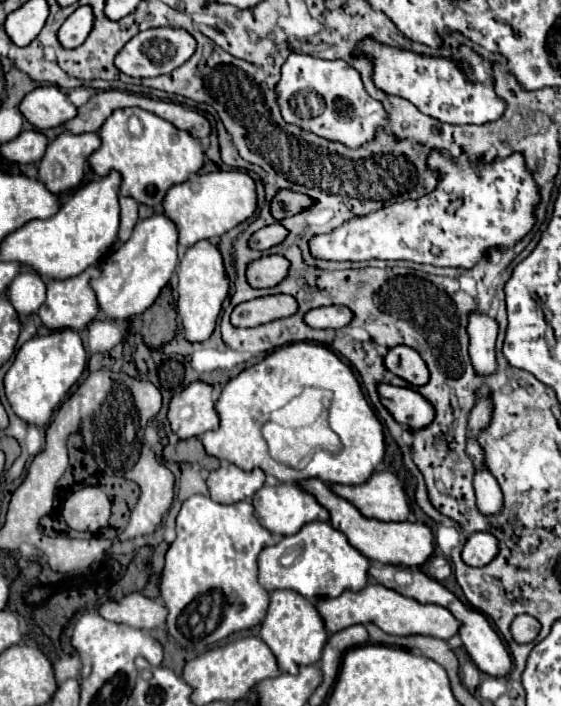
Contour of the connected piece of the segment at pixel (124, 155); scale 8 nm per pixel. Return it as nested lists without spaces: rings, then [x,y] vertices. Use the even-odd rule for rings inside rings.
[[[125,107],[113,111],[111,117],[101,125],[99,137],[99,149],[89,155],[91,169],[101,177],[115,169],[121,175],[119,193],[125,197],[131,195],[137,203],[149,205],[153,209],[161,207],[161,201],[169,187],[189,179],[189,175],[197,173],[197,169],[201,169],[205,161],[205,153],[199,139],[193,139],[187,131],[177,131],[169,121],[139,107]],[[131,115],[139,117],[143,125],[143,133],[137,137],[129,135],[127,129]]]

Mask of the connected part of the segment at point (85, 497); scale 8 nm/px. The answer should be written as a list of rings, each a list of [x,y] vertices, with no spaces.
[[[85,487],[65,499],[61,515],[71,529],[97,533],[107,525],[111,515],[109,509],[111,503],[99,487]]]

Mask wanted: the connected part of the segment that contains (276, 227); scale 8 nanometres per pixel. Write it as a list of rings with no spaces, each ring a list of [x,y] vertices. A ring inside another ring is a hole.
[[[273,223],[273,225],[267,225],[259,231],[255,231],[249,239],[249,247],[255,249],[255,251],[267,251],[271,249],[273,245],[281,243],[283,239],[287,237],[287,231],[281,223]]]

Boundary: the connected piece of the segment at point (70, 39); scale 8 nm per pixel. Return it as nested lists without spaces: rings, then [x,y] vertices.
[[[79,7],[61,25],[61,29],[57,31],[57,39],[65,49],[75,49],[87,39],[91,27],[93,27],[93,11],[89,11],[89,7]]]

